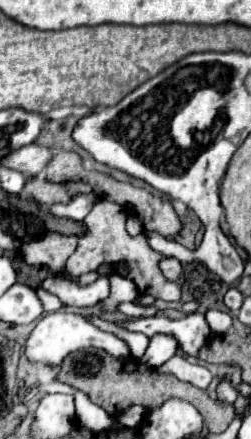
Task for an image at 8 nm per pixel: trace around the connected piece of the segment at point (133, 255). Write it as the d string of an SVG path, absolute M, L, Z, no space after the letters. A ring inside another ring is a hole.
M99 200L93 206L93 210L87 214L87 218L83 220L85 226L87 226L87 232L79 240L79 246L73 252L73 256L67 260L67 268L65 268L67 276L77 280L81 274L93 272L101 264L109 264L111 268L125 266L127 268L125 278L133 280L141 294L149 294L149 296L165 300L165 302L179 302L181 300L181 286L177 282L167 280L159 270L159 262L165 256L149 246L149 240L147 240L145 232L141 232L139 236L129 236L127 230L125 230L127 218L129 218L129 210L125 206L115 204L115 202Z

